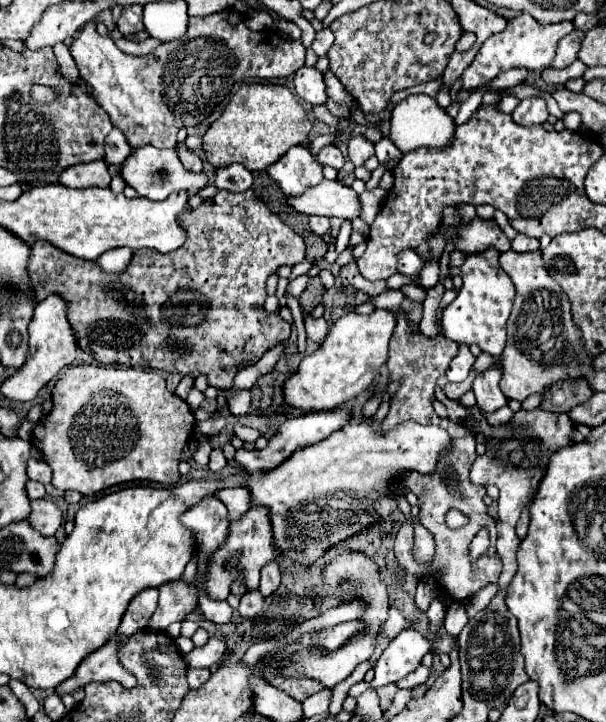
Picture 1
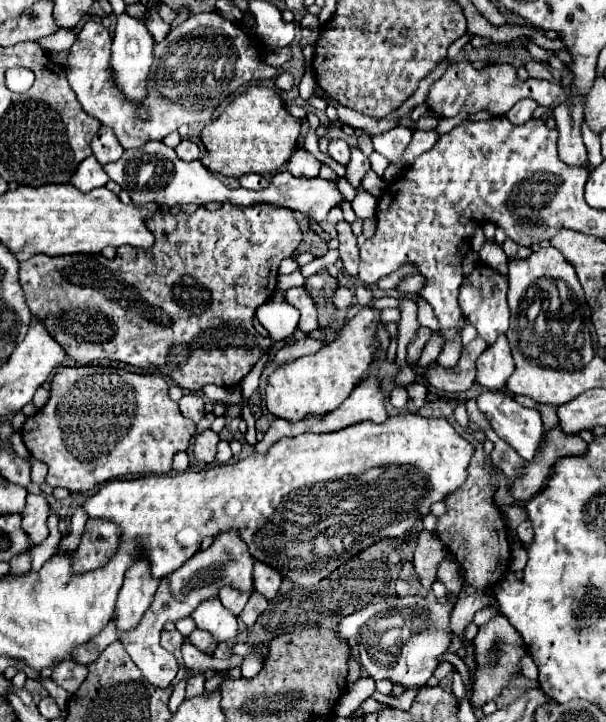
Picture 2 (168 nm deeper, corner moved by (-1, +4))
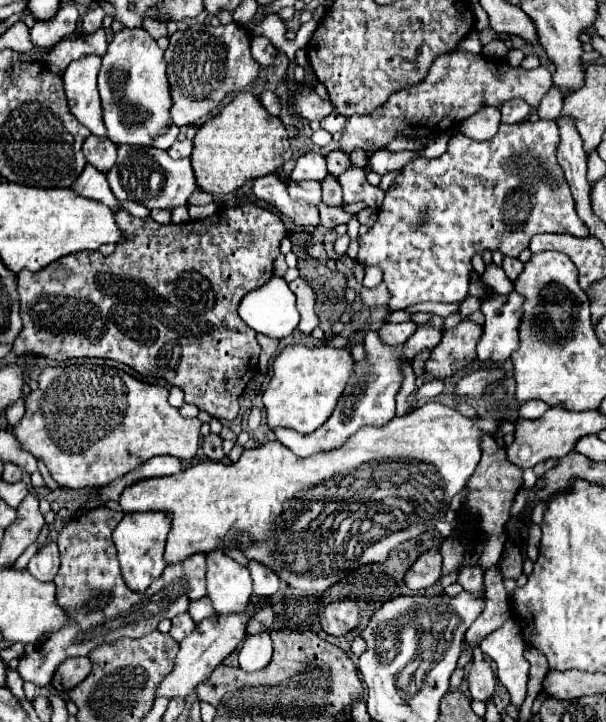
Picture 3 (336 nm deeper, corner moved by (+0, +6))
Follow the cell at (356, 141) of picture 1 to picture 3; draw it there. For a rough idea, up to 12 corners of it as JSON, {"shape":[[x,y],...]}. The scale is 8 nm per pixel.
{"shape":[[351,166],[339,176],[343,202],[377,210],[385,192],[371,186],[367,168]]}

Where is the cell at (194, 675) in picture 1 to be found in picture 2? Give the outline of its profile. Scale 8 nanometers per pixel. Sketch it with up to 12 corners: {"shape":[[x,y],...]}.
{"shape":[[204,674],[188,680],[186,696],[190,700],[204,692]]}

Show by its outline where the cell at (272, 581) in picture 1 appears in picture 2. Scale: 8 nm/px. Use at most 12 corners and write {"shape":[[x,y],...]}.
{"shape":[[254,562],[254,590],[270,600],[278,594],[282,576]]}

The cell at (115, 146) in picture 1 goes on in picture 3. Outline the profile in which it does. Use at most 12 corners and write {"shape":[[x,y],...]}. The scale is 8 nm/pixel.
{"shape":[[91,134],[83,154],[91,166],[107,172],[117,160],[109,138]]}

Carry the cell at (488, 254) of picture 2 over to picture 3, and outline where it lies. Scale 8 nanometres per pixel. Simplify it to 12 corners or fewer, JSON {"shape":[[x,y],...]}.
{"shape":[[487,264],[481,280],[497,294],[511,294],[513,280],[503,268]]}

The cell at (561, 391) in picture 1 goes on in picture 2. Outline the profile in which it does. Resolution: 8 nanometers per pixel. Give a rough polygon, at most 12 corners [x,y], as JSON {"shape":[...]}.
{"shape":[[540,404],[544,432],[558,424],[556,408]]}

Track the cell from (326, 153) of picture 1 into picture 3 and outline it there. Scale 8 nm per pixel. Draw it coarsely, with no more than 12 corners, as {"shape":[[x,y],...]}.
{"shape":[[333,150],[327,168],[333,176],[341,176],[351,166],[349,154]]}

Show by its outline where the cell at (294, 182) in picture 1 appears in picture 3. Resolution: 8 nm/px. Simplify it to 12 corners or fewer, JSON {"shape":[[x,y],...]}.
{"shape":[[315,152],[299,156],[293,180],[323,180],[325,158]]}

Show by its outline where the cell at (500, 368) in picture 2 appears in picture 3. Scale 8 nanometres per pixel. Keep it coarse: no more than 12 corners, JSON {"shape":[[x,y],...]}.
{"shape":[[523,298],[483,300],[477,358],[503,364],[519,346]]}

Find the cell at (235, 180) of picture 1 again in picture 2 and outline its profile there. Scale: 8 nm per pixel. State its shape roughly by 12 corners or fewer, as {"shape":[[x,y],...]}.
{"shape":[[260,174],[238,178],[242,188],[264,190],[270,182]]}

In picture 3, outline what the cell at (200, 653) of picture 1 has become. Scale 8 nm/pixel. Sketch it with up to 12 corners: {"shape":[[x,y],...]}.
{"shape":[[269,632],[247,636],[239,650],[245,672],[271,662]]}

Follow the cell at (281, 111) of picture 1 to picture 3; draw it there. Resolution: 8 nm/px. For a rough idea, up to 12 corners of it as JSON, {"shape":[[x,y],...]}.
{"shape":[[239,92],[193,138],[201,190],[223,196],[291,160],[287,128]]}

